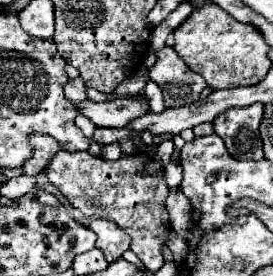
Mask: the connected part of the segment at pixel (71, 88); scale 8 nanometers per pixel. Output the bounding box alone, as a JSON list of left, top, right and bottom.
[64,78,86,104]

